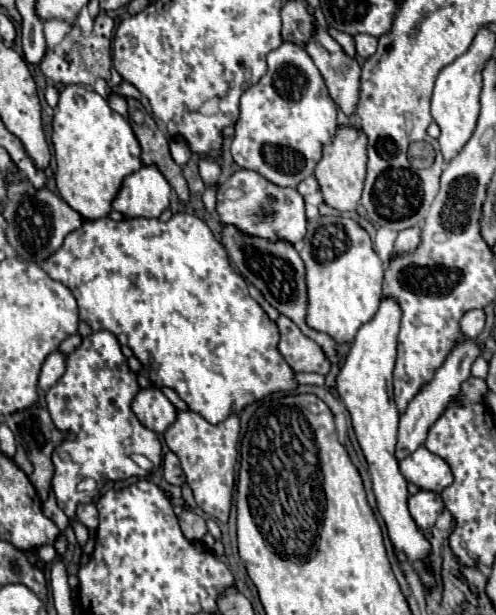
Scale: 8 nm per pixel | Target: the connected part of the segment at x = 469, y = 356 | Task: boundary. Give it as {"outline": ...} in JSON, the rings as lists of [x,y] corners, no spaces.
{"outline":[[[473,340],[457,344],[453,348],[453,352],[449,354],[449,358],[445,360],[445,364],[435,372],[435,378],[429,384],[425,384],[423,390],[411,400],[407,412],[401,414],[401,418],[399,418],[399,434],[397,434],[397,446],[395,446],[397,460],[413,454],[425,442],[431,424],[441,416],[441,412],[447,408],[447,404],[457,396],[459,386],[471,376],[471,364],[477,356],[479,356],[479,348]]]}

